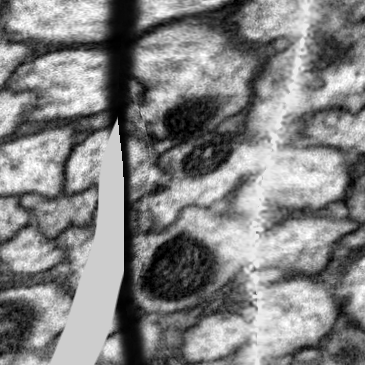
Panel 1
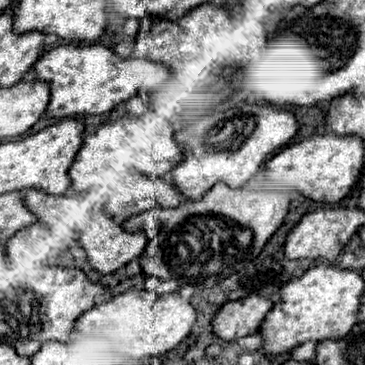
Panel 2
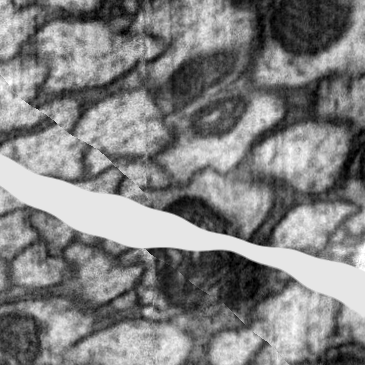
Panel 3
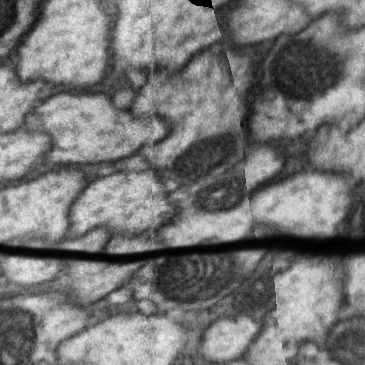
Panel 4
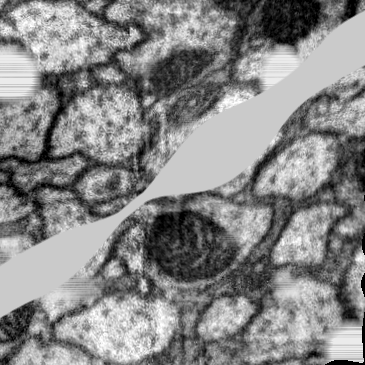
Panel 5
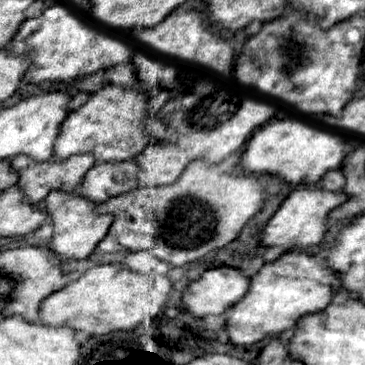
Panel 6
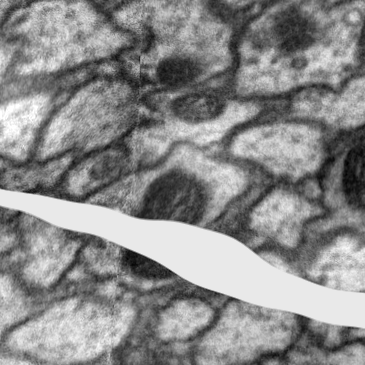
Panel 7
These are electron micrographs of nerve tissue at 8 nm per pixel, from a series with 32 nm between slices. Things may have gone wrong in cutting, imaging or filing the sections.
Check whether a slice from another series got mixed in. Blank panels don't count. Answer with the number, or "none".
none

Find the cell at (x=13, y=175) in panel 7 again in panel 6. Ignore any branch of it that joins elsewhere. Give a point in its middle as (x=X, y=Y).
(x=37, y=180)

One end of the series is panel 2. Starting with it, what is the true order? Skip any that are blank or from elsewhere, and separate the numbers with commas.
2, 3, 4, 5, 1, 7, 6

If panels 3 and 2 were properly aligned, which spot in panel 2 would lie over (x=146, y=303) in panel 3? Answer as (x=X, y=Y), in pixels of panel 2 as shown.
(x=147, y=274)

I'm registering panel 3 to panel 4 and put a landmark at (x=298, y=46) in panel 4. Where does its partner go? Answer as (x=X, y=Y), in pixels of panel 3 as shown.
(x=300, y=0)

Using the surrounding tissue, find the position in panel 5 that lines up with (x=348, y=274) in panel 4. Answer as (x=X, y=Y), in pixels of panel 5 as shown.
(x=355, y=290)

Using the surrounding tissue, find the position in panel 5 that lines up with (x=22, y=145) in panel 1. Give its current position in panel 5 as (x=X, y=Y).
(x=6, y=113)

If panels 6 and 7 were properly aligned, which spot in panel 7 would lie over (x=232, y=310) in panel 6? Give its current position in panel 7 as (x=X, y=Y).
(x=198, y=338)

